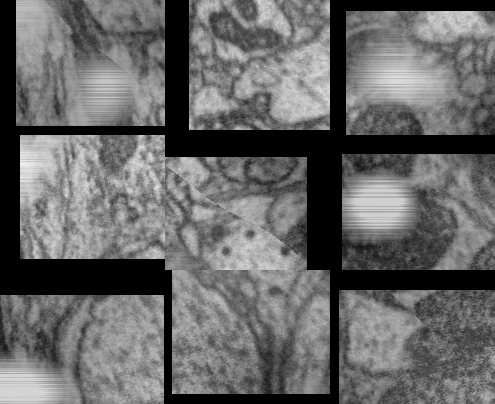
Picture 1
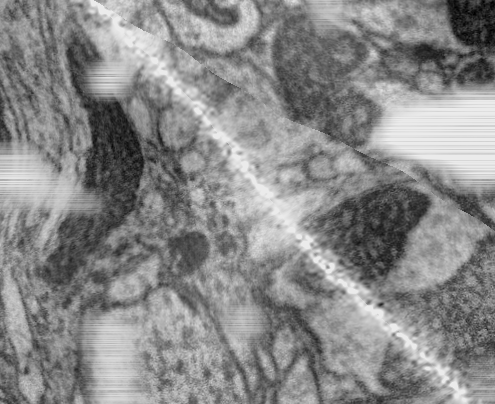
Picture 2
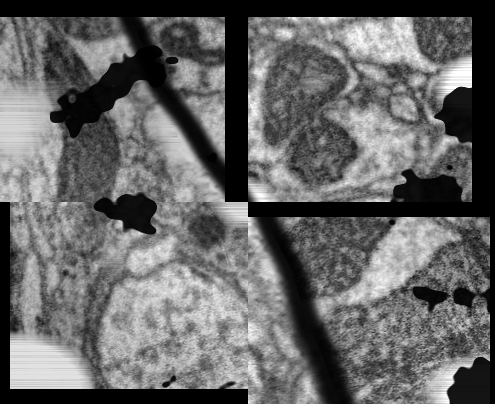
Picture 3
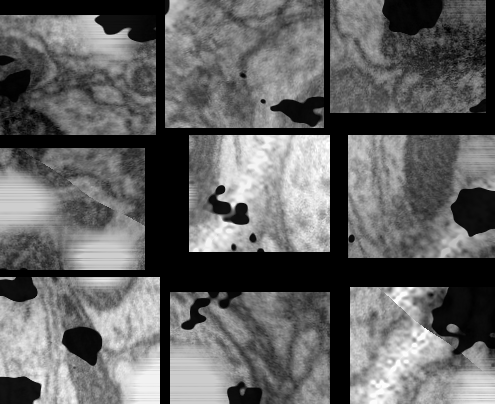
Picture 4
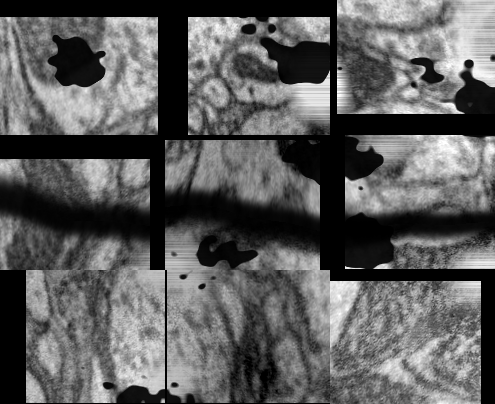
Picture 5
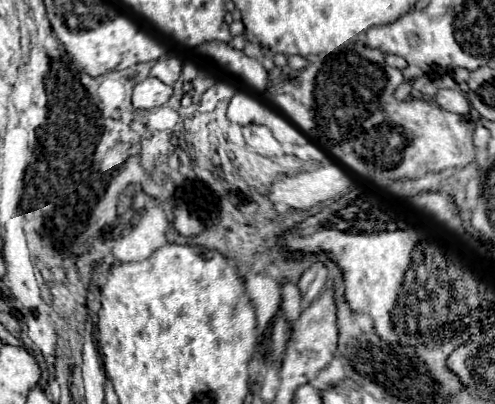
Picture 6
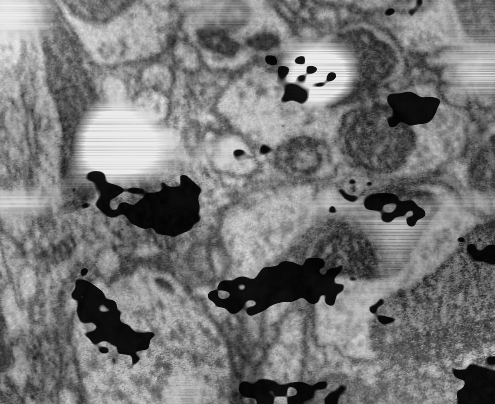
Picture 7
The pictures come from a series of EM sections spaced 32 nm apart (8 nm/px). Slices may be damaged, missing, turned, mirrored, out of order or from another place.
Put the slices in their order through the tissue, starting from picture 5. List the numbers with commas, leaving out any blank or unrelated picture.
5, 6, 2, 3, 4, 7, 1

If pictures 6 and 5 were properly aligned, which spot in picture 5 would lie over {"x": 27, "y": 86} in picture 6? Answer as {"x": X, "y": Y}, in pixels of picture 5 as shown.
{"x": 6, "y": 166}

